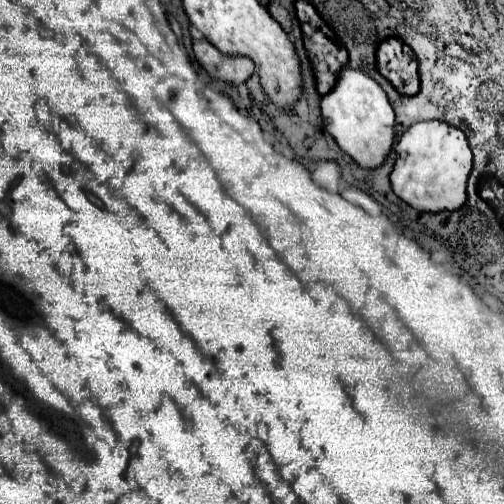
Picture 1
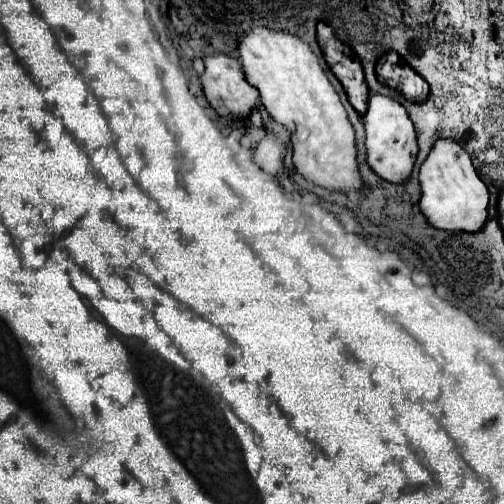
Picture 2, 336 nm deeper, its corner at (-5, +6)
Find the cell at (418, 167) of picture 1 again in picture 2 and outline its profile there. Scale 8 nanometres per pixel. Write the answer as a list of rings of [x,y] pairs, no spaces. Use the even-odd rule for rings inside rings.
[[[437,139],[419,171],[421,199],[419,207],[427,221],[447,231],[479,231],[487,221],[489,191],[481,181],[471,155],[455,139]]]

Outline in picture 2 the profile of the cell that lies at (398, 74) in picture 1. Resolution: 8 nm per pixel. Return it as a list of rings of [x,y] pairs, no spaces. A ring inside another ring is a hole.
[[[387,51],[385,55],[381,55],[375,71],[377,71],[377,79],[383,85],[397,89],[409,101],[419,103],[425,101],[429,95],[429,85],[395,51]]]

